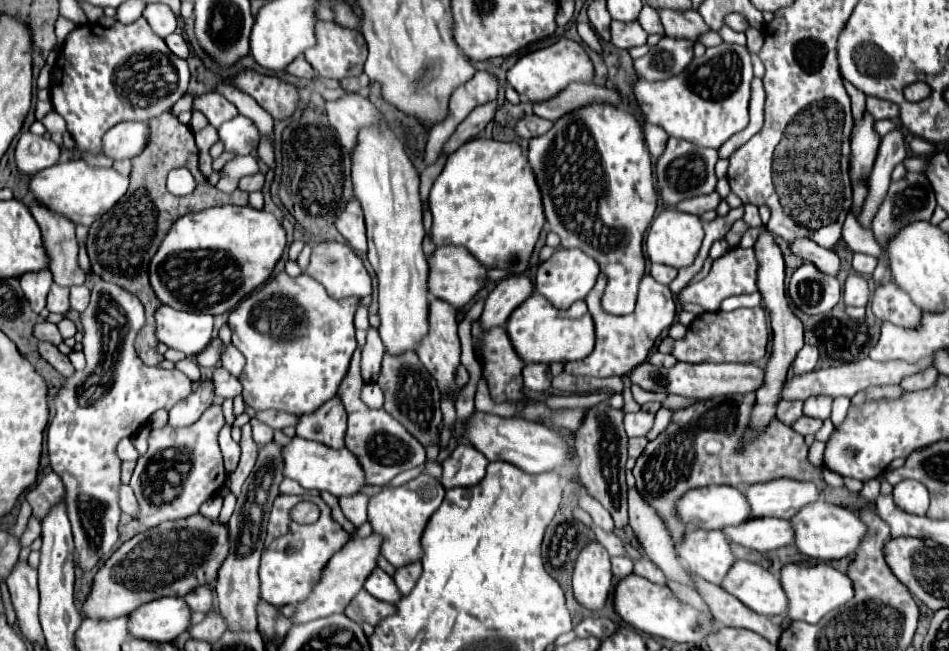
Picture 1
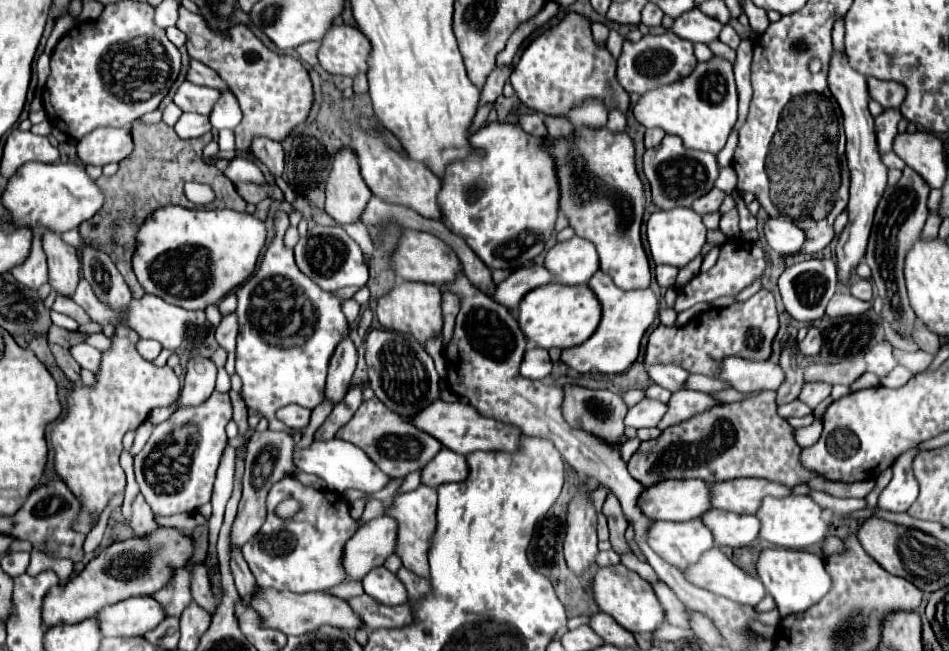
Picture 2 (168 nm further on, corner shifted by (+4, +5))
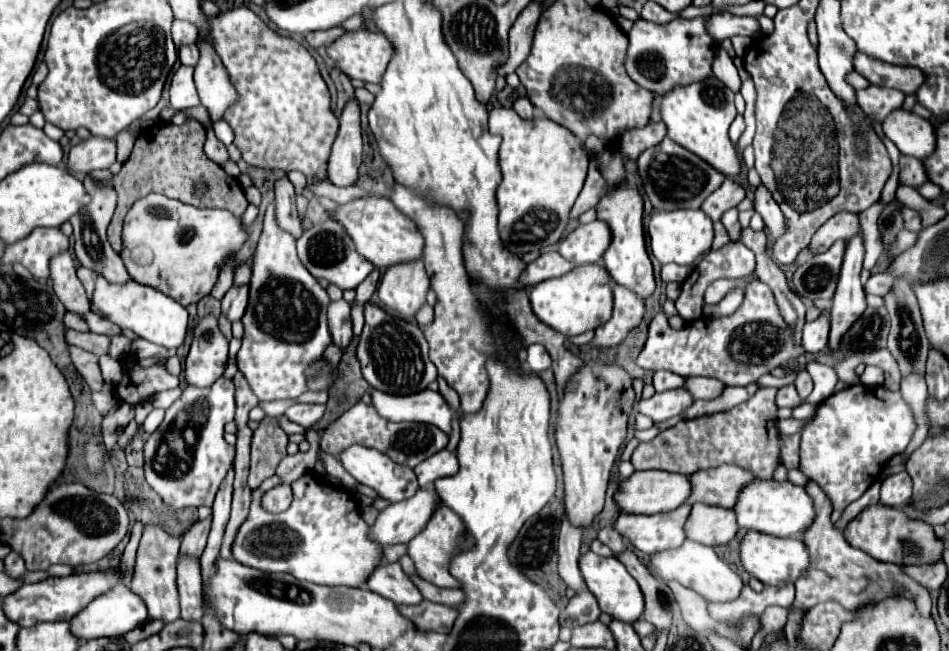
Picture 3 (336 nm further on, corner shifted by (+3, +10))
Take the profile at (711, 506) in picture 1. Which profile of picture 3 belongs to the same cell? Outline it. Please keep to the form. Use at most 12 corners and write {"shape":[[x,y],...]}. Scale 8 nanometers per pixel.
{"shape":[[634,471],[614,499],[624,513],[674,511],[692,493],[686,475]]}

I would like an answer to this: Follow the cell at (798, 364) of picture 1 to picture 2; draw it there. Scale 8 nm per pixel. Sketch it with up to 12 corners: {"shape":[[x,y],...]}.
{"shape":[[809,328],[799,354],[817,356],[821,352],[821,332]]}

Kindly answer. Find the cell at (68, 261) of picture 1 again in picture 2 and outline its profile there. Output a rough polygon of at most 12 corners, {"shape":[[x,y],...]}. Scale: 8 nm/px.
{"shape":[[43,232],[49,284],[71,298],[79,282],[77,250]]}

